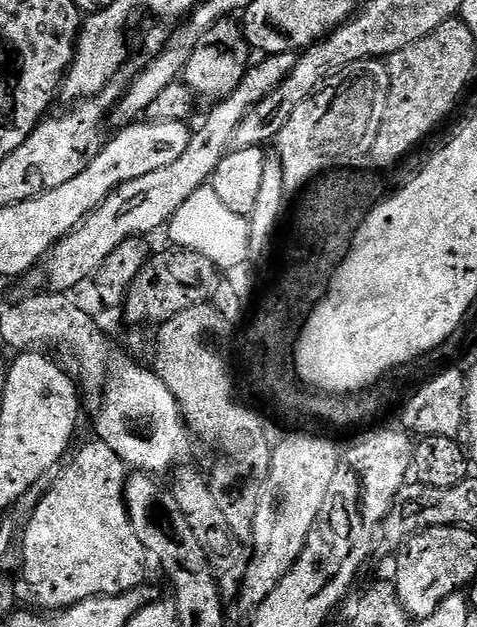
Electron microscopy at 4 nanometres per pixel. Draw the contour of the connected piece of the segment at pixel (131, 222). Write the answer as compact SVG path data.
M291 53L263 55L260 60L260 63L259 60L252 62L245 77L241 77L241 85L237 85L237 89L233 89L233 93L229 93L229 97L218 100L212 106L215 108L208 113L207 120L199 128L197 126L194 128L189 149L185 149L185 153L181 153L181 157L177 157L177 161L173 161L173 165L165 165L161 169L153 169L153 173L145 173L145 177L133 177L133 181L125 181L112 191L111 196L93 214L86 215L61 242L55 244L47 252L46 262L51 262L51 268L47 271L47 279L51 282L50 290L52 292L71 293L74 292L74 287L81 286L86 279L87 282L94 280L97 269L101 269L101 265L109 258L109 253L113 253L113 249L117 249L117 245L121 245L121 241L136 237L151 237L154 231L159 231L162 227L164 230L177 213L177 209L181 209L181 205L185 205L185 201L189 201L189 197L193 197L193 193L197 193L197 189L208 186L211 174L234 144L237 127L241 125L241 121L245 121L249 109L253 109L253 105L257 105L262 99L269 97L269 93L273 93L273 89L277 89L277 85L281 85L281 81L285 81L285 77L295 65L296 56Z

